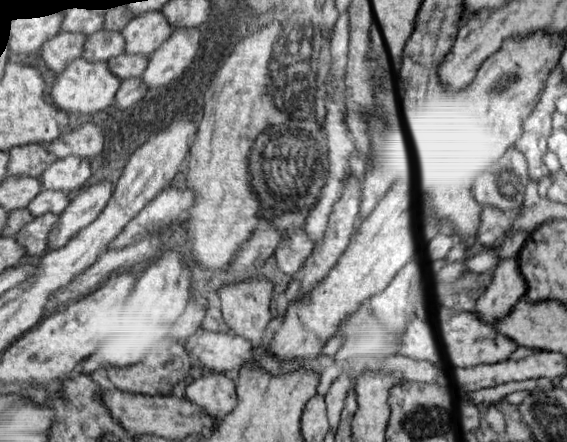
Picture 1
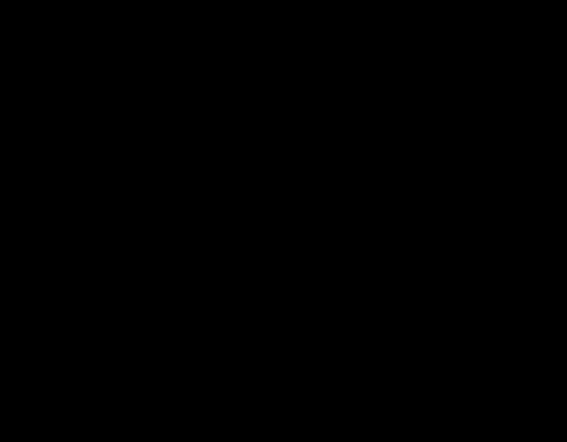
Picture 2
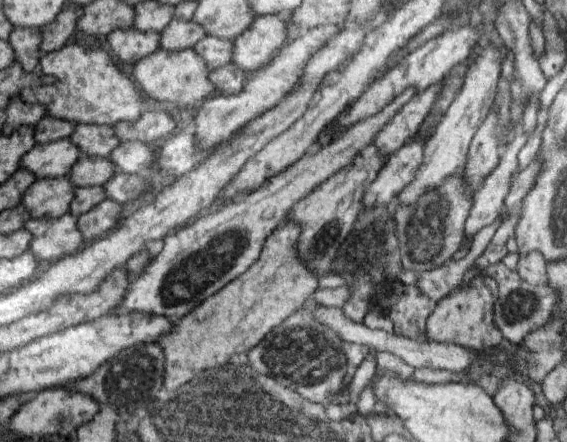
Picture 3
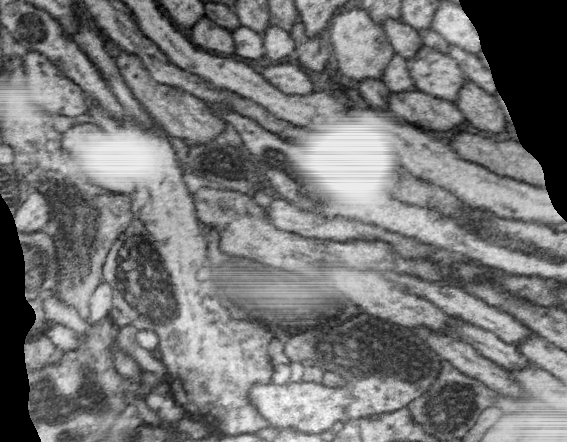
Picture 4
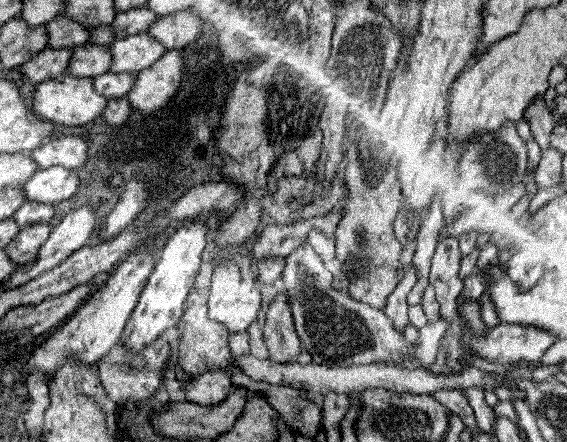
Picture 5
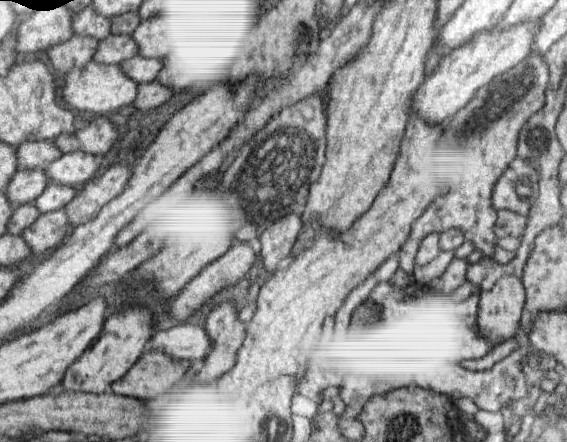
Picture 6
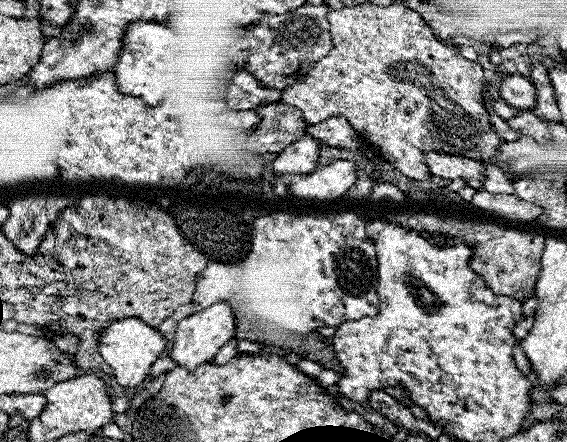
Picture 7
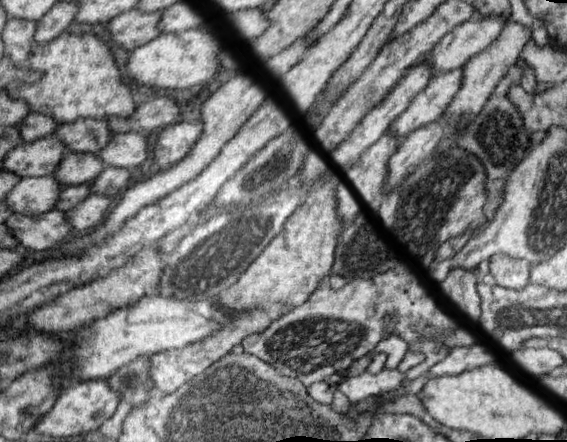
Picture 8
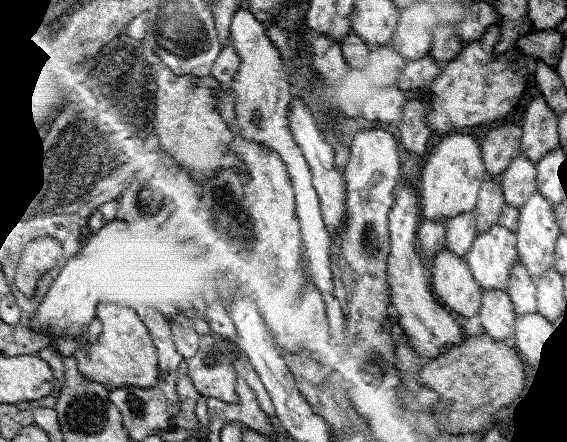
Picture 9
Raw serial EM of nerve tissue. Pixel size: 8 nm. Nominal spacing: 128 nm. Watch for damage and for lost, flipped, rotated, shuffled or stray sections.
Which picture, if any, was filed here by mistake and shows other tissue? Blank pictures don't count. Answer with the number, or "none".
7

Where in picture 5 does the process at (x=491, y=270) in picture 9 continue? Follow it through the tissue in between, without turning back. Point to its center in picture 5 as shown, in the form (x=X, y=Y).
(x=135, y=54)

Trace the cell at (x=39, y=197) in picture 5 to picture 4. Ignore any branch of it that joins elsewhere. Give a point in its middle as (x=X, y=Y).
(x=279, y=46)

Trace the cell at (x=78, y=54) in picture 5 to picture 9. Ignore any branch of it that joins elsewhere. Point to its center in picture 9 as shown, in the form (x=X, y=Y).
(x=490, y=204)

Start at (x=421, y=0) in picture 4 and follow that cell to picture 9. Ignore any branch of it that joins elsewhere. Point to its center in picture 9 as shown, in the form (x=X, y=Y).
(x=517, y=183)

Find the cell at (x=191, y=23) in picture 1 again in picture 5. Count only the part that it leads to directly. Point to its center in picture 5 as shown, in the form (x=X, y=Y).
(x=178, y=31)

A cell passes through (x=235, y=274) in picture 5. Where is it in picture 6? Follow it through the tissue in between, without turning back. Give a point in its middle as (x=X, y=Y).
(x=227, y=335)

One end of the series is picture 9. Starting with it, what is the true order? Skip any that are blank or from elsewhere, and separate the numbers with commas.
9, 3, 8, 4, 6, 1, 5

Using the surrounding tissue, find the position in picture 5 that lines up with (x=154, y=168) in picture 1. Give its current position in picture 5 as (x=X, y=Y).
(x=163, y=179)

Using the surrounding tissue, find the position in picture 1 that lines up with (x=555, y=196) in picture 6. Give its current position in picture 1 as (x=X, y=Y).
(x=550, y=199)

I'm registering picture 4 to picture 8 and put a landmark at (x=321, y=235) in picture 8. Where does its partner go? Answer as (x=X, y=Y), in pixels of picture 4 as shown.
(x=262, y=244)

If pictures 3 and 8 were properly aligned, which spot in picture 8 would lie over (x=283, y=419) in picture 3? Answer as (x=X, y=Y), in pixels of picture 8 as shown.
(x=283, y=399)

